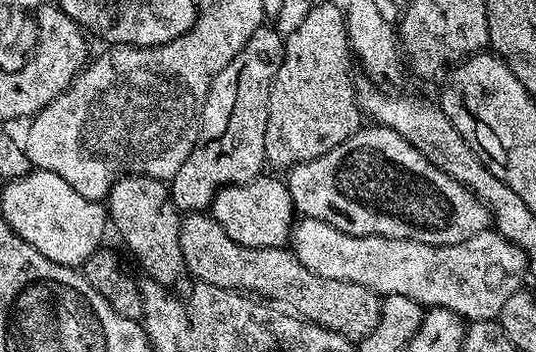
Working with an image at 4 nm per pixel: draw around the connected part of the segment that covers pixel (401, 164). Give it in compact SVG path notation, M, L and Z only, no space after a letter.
M366 124L351 139L339 143L327 155L294 165L287 173L293 208L301 217L319 219L331 227L356 237L375 235L387 239L407 239L428 245L463 243L490 228L489 209L463 183L451 179L435 167L403 135L382 125Z

